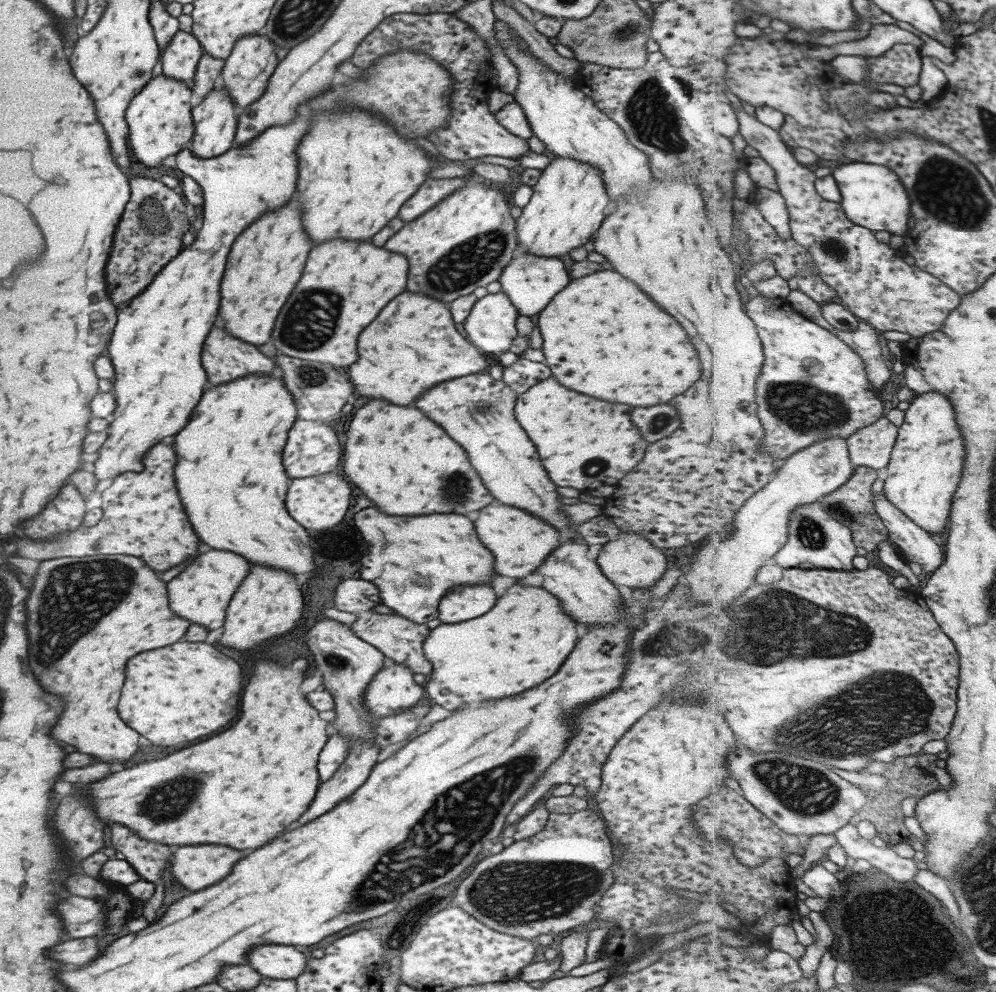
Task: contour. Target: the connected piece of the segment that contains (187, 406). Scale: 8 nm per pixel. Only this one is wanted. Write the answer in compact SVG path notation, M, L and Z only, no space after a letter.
M259 135L247 141L245 145L230 148L213 158L195 158L190 149L181 149L175 157L175 167L179 172L193 178L201 188L203 196L201 210L203 214L201 228L195 233L195 239L188 246L171 258L147 288L135 295L131 301L116 306L116 323L112 330L110 343L107 344L107 357L113 367L112 390L115 395L115 410L111 412L107 426L107 438L97 448L98 457L91 464L95 484L125 471L140 471L141 457L161 438L179 432L193 406L201 396L201 388L207 382L207 376L201 368L199 354L203 340L211 330L213 320L217 318L219 308L219 280L223 276L227 255L231 244L244 229L251 224L251 192L259 184Z

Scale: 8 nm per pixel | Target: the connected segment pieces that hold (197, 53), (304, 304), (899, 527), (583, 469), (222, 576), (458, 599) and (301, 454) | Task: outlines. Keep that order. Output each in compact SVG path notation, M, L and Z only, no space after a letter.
M178 30L165 49L160 49L160 56L161 74L179 79L191 88L195 67L202 56L199 41L191 33Z
M334 239L329 244L319 244L317 248L311 248L303 274L297 286L293 288L289 300L283 304L277 316L279 324L273 326L275 336L271 332L269 342L285 357L331 364L333 368L345 368L357 360L355 340L359 332L377 316L377 312L391 298L395 298L405 290L405 280L407 280L407 262L403 256L385 252L383 248L375 248L367 242L345 242L345 240Z
M884 492L875 496L877 512L884 520L888 530L889 536L895 546L901 550L902 556L908 562L915 562L921 564L926 572L936 571L943 563L946 557L946 551L943 547L933 538L933 534L925 528L921 528L919 524L915 524L915 520L911 520L901 508L897 508L893 502L889 502L889 496L885 496Z
M551 375L518 394L513 406L515 421L537 448L536 453L549 480L555 486L586 493L599 486L614 486L641 460L648 443L639 436L635 424L629 422L627 412L629 408L623 404L599 402L569 392Z
M209 550L197 556L193 564L189 564L179 576L167 582L169 610L179 618L189 620L191 624L199 624L207 630L215 630L223 624L227 600L231 600L237 586L247 576L247 572L249 572L249 564L245 564L245 560L241 560L239 554Z
M489 586L453 588L439 600L437 618L443 624L455 624L457 620L469 620L485 614L495 604L493 590Z
M296 419L288 430L287 444L283 448L283 468L289 478L307 478L307 476L319 476L325 472L331 472L339 464L341 448L337 444L337 436L329 428L330 423L313 420Z

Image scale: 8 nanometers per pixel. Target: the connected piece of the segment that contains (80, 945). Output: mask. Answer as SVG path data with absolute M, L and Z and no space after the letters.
M97 936L67 940L61 944L55 944L47 950L47 958L57 960L61 964L85 964L97 954Z

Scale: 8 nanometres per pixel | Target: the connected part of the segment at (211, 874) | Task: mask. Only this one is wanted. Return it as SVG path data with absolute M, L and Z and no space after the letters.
M181 846L171 860L175 880L195 892L219 882L243 854L225 846Z

